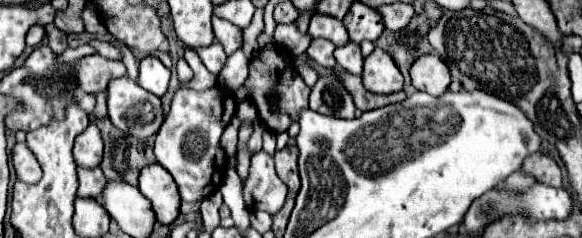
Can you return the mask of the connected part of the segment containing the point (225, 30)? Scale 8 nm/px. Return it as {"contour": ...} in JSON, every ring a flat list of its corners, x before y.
{"contour":[[213,17,213,33,215,33,215,39,223,45,225,53,231,55,235,49,241,47,243,39,241,39,241,29,231,25,229,21,225,19,219,19,219,17]]}

